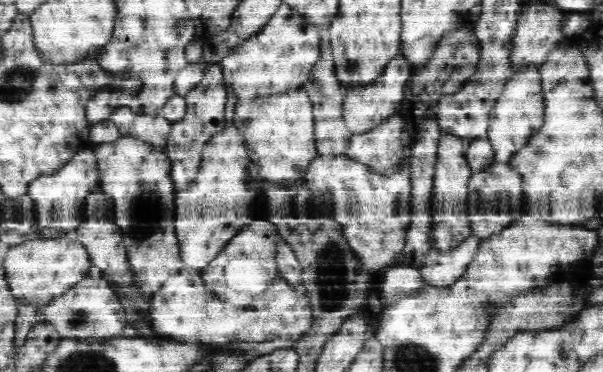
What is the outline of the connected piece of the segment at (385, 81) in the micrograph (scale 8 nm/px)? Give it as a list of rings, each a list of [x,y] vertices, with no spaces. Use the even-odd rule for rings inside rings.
[[[399,53],[396,59],[389,61],[385,72],[375,83],[361,88],[347,89],[347,97],[343,101],[343,119],[352,134],[361,134],[375,129],[389,117],[399,113],[401,103],[405,99],[405,89],[409,79],[413,76],[412,69]]]

